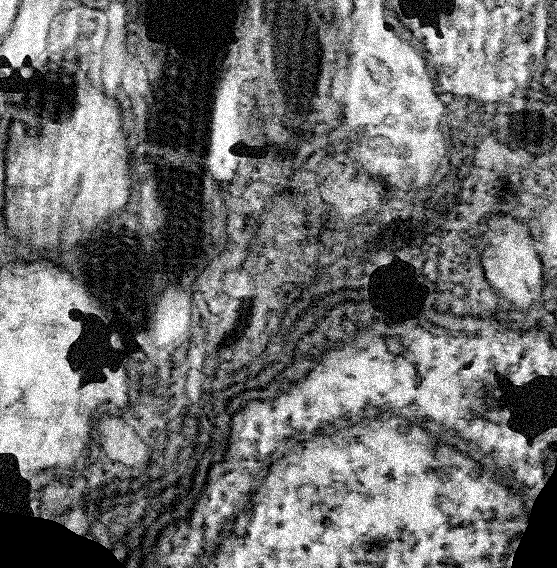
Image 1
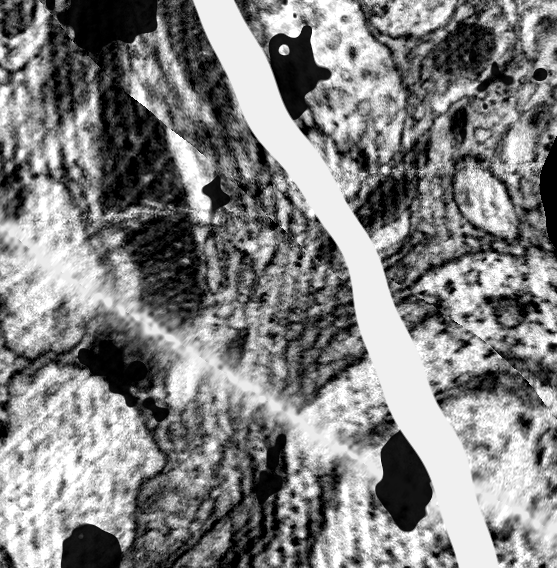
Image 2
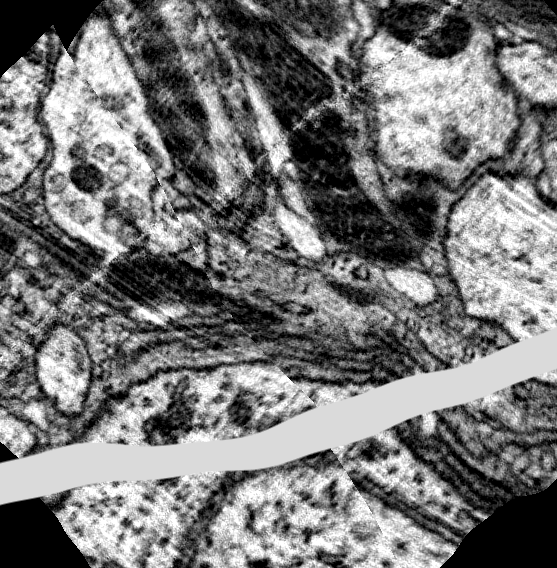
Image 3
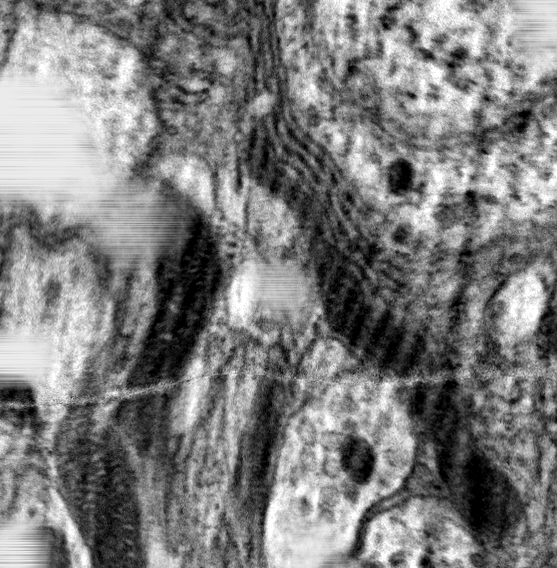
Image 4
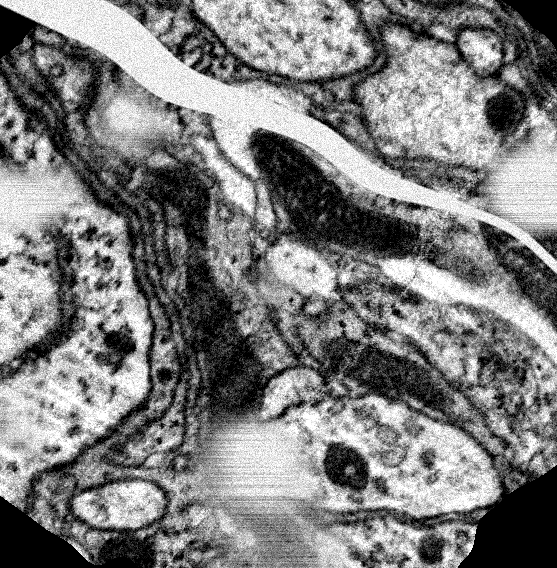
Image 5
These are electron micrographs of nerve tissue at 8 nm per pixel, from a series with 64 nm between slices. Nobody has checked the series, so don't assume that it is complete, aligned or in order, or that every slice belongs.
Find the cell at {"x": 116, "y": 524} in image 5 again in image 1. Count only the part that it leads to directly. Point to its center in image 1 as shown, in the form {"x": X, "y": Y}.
{"x": 509, "y": 260}

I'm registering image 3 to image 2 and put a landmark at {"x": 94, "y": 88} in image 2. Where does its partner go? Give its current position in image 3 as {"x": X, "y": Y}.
{"x": 270, "y": 3}

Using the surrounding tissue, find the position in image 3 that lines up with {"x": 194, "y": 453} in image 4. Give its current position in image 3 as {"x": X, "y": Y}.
{"x": 235, "y": 72}

